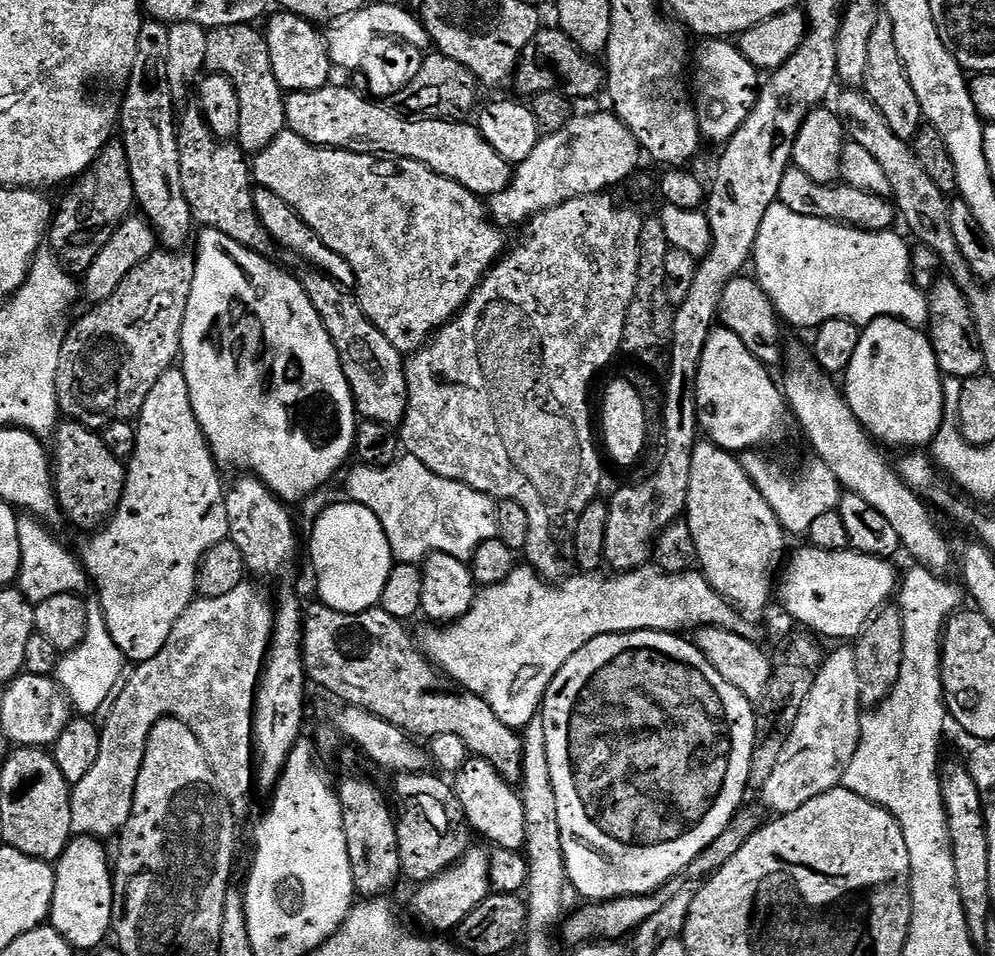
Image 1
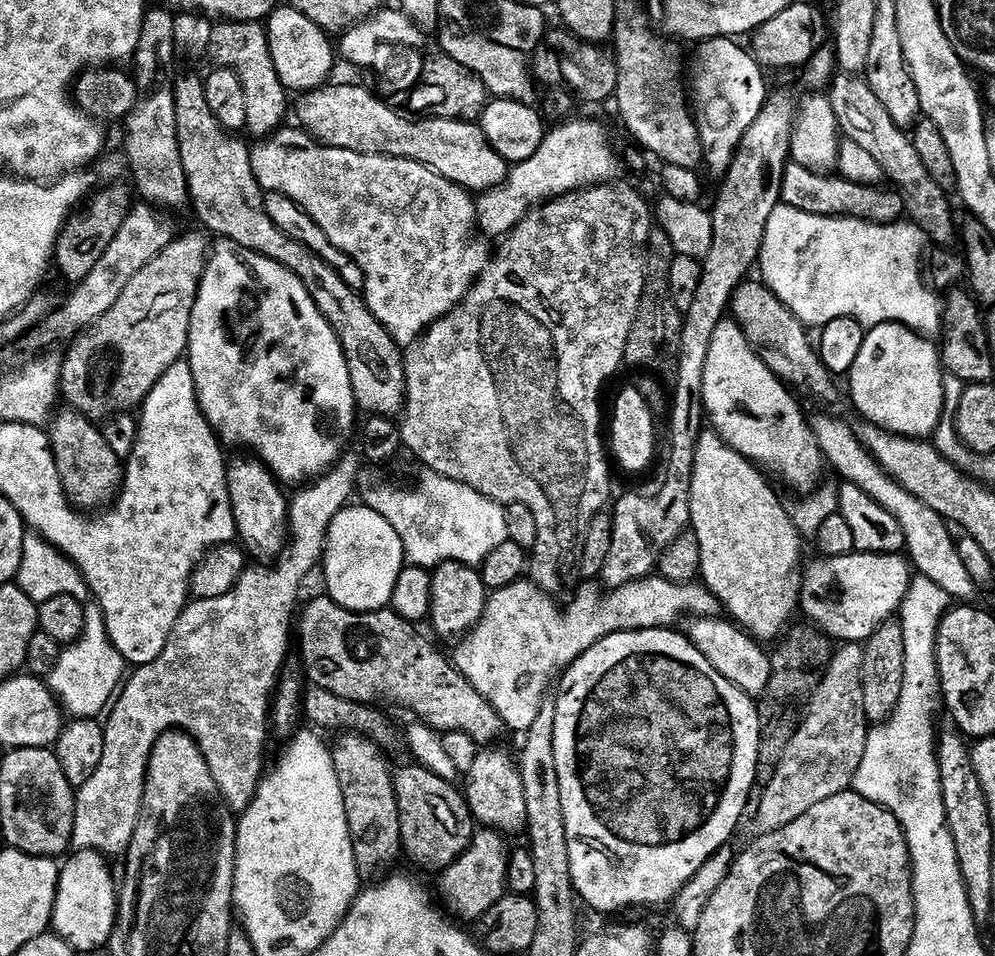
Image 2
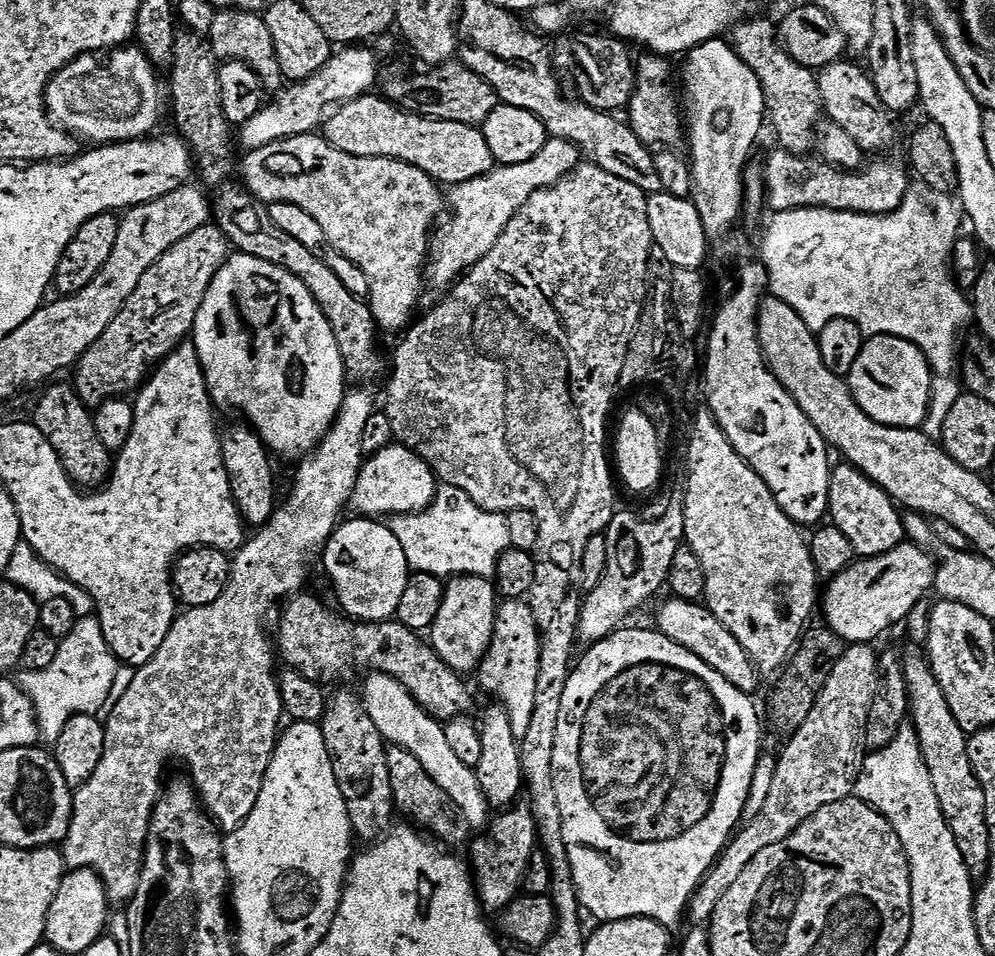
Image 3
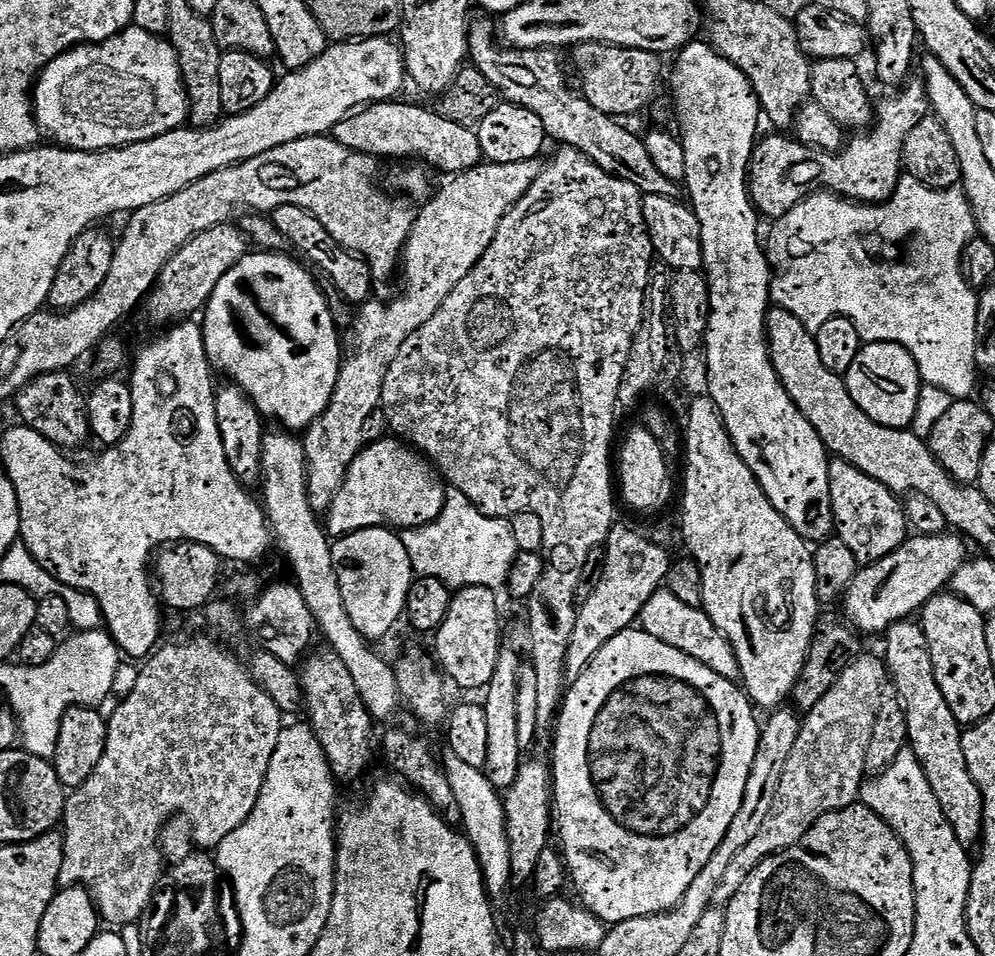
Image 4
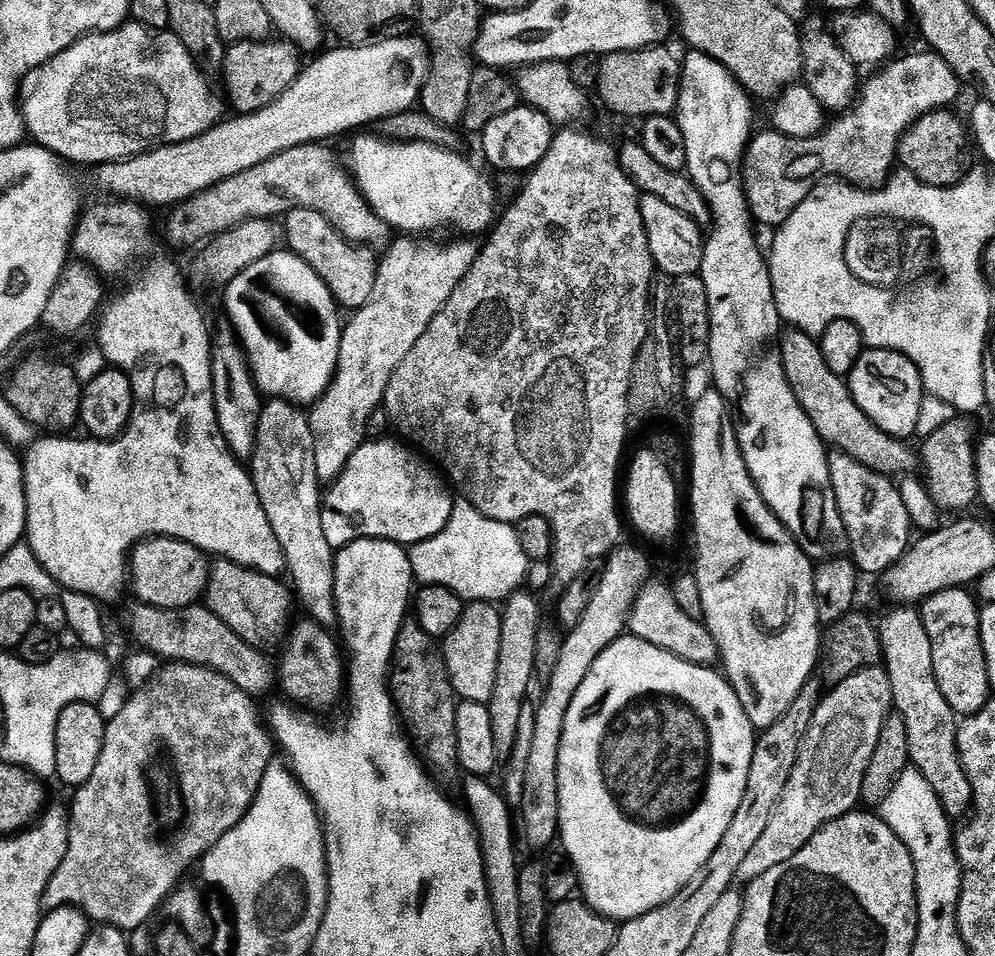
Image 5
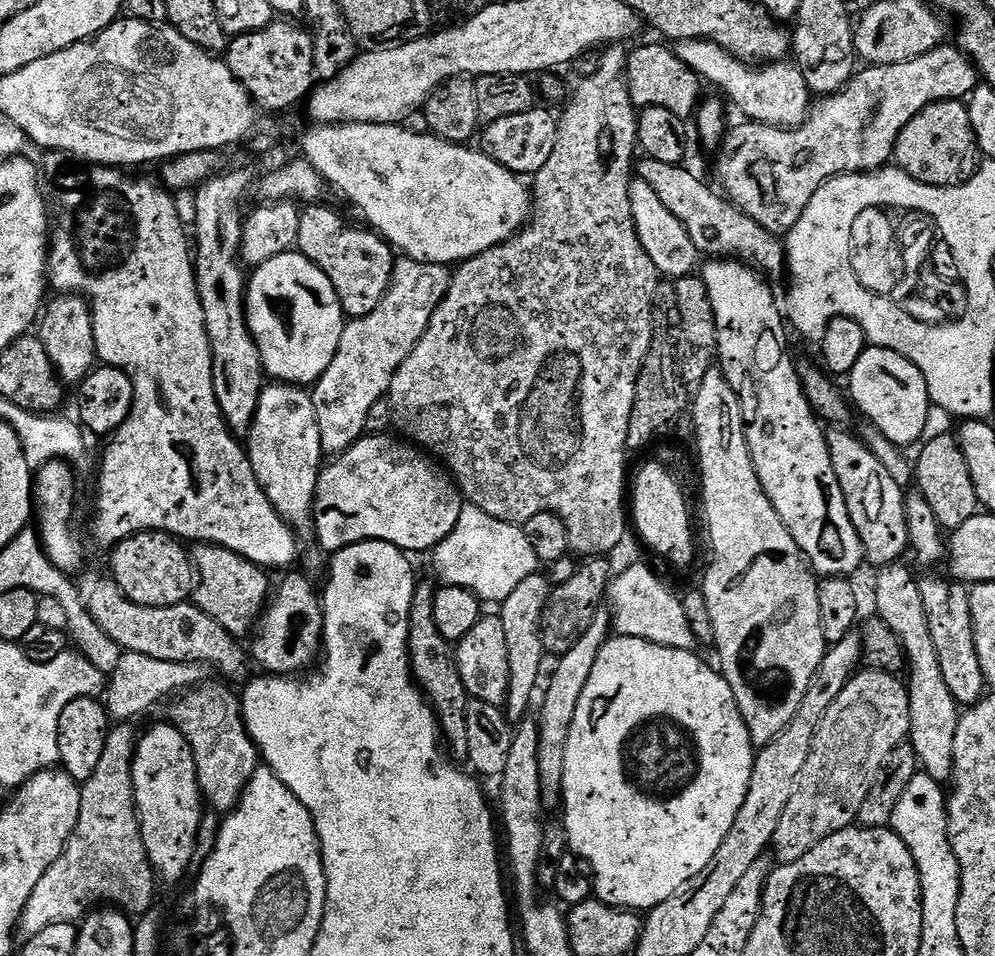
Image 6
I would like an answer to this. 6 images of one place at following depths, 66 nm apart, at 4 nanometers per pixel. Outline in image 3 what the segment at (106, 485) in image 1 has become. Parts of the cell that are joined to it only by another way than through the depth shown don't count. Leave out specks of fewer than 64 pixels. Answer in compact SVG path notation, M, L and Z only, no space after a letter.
M60 382L49 383L43 389L45 392L37 398L36 409L30 416L31 423L35 424L38 430L42 430L50 446L54 446L73 484L84 490L95 489L112 475L113 453L108 452L106 446L102 446L102 441L98 439L98 430L94 430L93 413L81 402L75 387L71 383L56 383Z

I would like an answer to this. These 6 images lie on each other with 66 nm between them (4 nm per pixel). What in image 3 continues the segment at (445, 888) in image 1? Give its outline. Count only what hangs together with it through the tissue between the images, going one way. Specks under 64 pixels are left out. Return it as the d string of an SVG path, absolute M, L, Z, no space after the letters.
M520 802L501 811L491 825L489 836L481 840L473 839L470 872L474 877L474 887L481 909L485 913L499 914L521 895L522 885L528 874L528 865L537 855L538 841L535 816L527 803Z

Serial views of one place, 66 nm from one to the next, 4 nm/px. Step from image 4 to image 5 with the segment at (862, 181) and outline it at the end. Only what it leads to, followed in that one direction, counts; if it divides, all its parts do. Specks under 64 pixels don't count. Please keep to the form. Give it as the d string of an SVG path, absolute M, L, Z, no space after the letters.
M923 51L916 52L913 56L902 57L901 55L887 66L881 67L877 71L881 71L877 76L872 76L869 80L865 79L859 89L855 104L847 112L837 115L836 121L832 120L817 136L796 139L775 130L757 131L753 135L748 150L744 154L742 175L744 192L748 196L748 206L759 223L761 220L764 224L772 224L771 226L784 224L786 218L790 218L793 210L815 190L817 184L829 178L839 178L841 181L855 184L856 187L865 190L889 183L898 164L900 139L903 138L905 132L918 118L952 106L952 103L960 96L960 88L962 89L962 81L956 75L956 71L937 52Z

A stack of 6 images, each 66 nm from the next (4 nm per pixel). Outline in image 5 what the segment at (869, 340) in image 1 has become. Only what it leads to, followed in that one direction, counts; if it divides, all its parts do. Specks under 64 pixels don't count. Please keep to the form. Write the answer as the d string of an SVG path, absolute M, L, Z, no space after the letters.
M868 348L860 355L858 362L852 368L852 375L847 377L848 386L852 390L854 402L870 417L888 436L897 438L912 438L916 427L920 424L920 407L926 401L924 379L920 377L918 366L901 352L892 352L888 348Z

